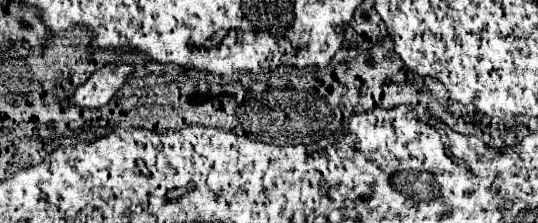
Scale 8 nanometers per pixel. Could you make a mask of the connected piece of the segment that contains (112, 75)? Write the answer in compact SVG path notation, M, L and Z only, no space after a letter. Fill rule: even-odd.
M105 65L103 69L95 71L83 85L79 85L67 101L75 107L99 109L109 103L109 99L125 83L131 71L131 65Z

